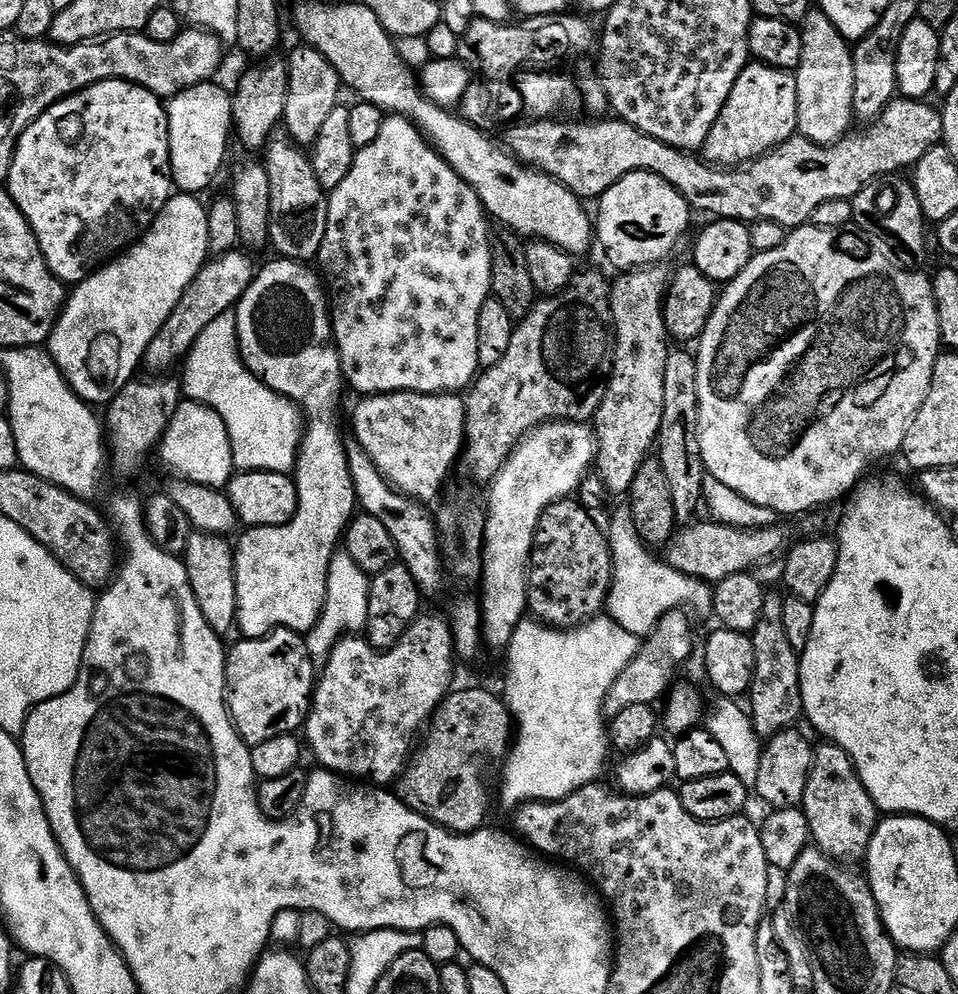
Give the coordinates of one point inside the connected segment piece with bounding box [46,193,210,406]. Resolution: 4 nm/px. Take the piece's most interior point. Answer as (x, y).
(109, 320)

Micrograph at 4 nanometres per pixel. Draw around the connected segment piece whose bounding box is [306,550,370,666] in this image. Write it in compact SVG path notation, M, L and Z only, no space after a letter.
M337 551L328 567L328 589L326 602L318 622L306 634L308 653L313 664L322 666L332 657L332 651L338 641L360 634L368 627L368 611L370 610L370 576L348 556L347 551Z

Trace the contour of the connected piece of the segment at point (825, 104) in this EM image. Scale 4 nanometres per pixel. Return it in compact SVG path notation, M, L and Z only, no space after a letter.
M810 10L801 25L802 58L794 70L798 95L799 135L813 144L836 144L851 129L854 122L854 64L849 41L824 12Z

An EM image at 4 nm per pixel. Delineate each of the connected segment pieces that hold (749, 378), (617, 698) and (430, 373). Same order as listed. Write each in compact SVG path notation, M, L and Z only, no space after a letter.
M814 223L793 228L785 235L780 248L753 255L742 274L723 285L716 301L715 319L728 324L724 341L720 344L720 332L715 323L709 322L700 335L698 349L694 352L697 364L698 386L698 445L704 471L722 486L730 486L742 498L775 512L777 517L800 516L812 512L819 504L828 504L839 496L847 497L861 480L865 479L871 464L897 455L903 449L904 439L912 425L912 419L919 412L922 402L932 385L936 359L942 351L938 306L934 298L932 281L920 272L899 268L888 257L889 245L883 239L859 230L842 228L820 228Z
M683 611L668 612L658 622L658 626L643 641L640 652L618 674L614 686L610 686L608 696L604 700L605 717L617 716L626 706L655 705L656 699L668 688L668 678L676 667L683 665L692 655L692 624L684 617Z
M389 115L385 118L378 138L374 138L370 146L357 151L350 174L346 174L336 189L328 193L326 238L322 238L322 250L318 257L318 272L330 297L332 338L340 352L340 369L344 371L344 379L351 391L353 388L364 396L382 396L386 392L420 392L424 396L439 396L463 393L475 381L481 371L478 362L478 314L492 296L494 240L491 235L488 237L488 224L490 217L476 191L446 163L415 123L404 116Z

